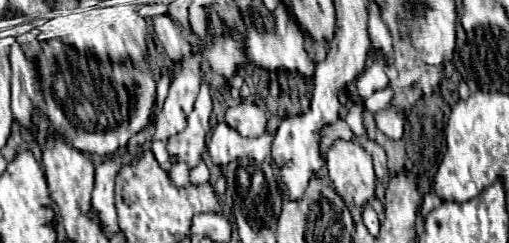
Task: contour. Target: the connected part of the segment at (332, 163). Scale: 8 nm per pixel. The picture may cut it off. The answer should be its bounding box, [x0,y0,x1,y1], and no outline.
[327,140,375,206]

